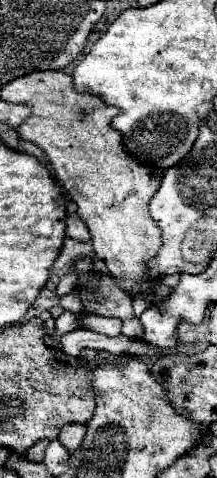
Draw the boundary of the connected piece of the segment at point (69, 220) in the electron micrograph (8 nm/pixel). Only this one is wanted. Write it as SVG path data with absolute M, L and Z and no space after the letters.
M68 202L68 216L66 216L66 234L70 238L76 238L80 242L88 242L90 240L90 230L86 228L84 222L80 222L78 214L76 214L76 204Z

